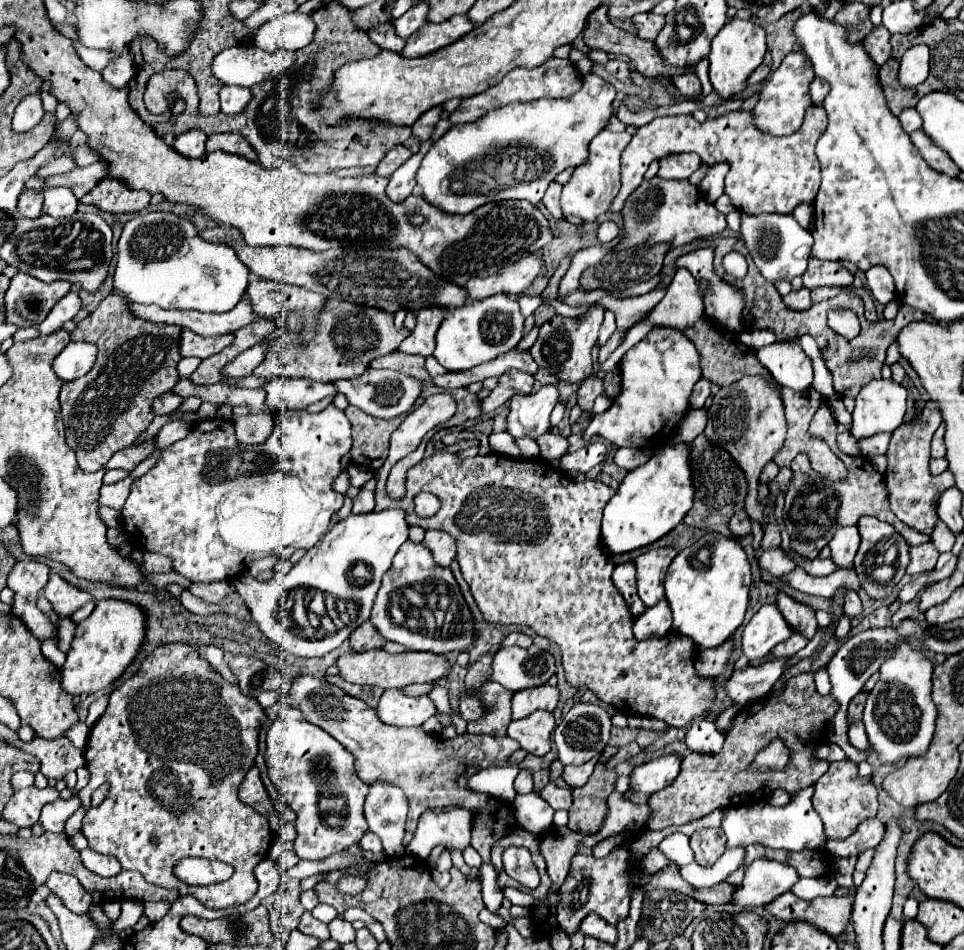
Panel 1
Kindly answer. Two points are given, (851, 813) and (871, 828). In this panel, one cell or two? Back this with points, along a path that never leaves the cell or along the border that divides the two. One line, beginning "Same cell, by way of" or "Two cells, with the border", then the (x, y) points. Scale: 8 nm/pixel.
Two cells, with the border (827, 840), (847, 839), (848, 837), (850, 837), (850, 835), (853, 835), (856, 832), (856, 829), (866, 819), (876, 818), (877, 816)

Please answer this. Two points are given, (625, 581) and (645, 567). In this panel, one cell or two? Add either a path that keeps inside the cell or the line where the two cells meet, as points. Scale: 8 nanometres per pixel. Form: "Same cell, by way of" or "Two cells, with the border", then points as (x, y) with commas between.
Two cells, with the border (635, 562), (637, 594), (640, 596), (641, 602), (647, 608)

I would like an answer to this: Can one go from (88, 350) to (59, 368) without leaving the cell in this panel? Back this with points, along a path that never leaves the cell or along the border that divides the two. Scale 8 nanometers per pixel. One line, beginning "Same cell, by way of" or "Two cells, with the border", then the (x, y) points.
Same cell, by way of (74, 356)

